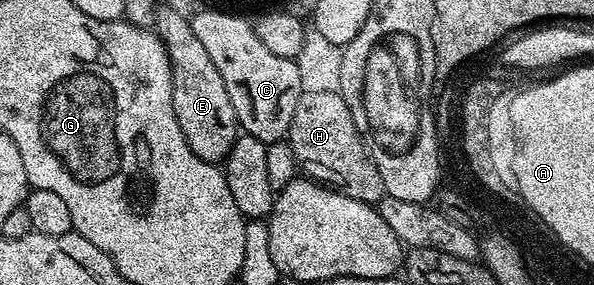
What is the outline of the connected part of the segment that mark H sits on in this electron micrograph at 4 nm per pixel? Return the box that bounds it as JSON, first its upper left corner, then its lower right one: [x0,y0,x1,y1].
[288,93,386,205]

